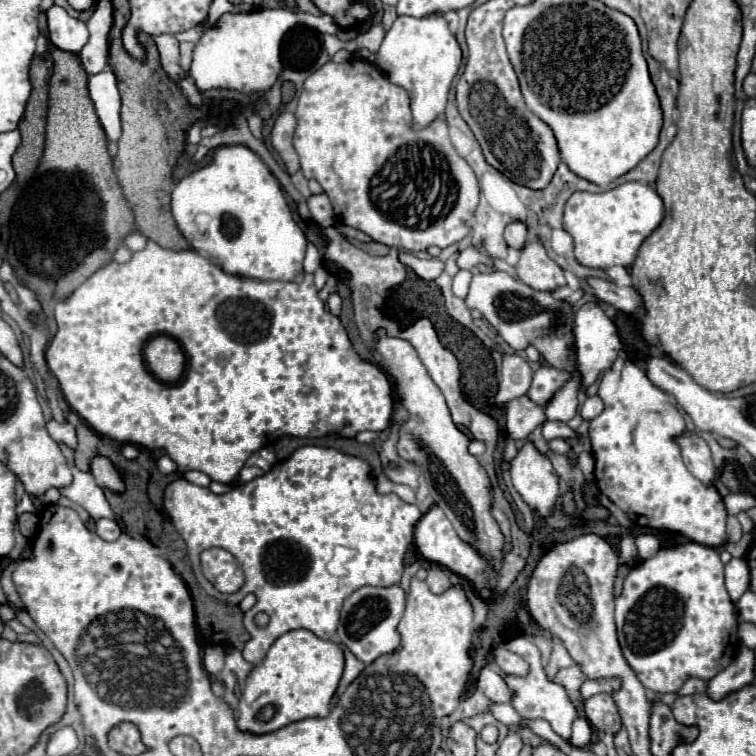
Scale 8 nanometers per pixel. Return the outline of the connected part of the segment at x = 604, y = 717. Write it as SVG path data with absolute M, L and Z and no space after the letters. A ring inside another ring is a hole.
M599 693L599 695L589 697L585 701L585 713L587 713L589 723L599 731L617 733L621 729L617 705L615 705L613 697L607 693Z

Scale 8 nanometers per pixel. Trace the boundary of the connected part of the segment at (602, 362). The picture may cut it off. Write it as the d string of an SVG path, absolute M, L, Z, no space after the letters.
M585 303L573 317L573 339L575 339L575 367L581 373L581 389L587 389L599 373L611 367L611 363L617 359L617 353L623 349L621 339L617 335L617 327L613 321L603 313L603 309L597 303Z

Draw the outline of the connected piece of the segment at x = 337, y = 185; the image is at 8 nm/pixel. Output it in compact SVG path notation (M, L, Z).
M351 59L351 61L345 61L345 63L327 61L321 69L317 69L313 75L309 75L305 79L303 91L299 95L299 105L297 105L295 117L297 117L297 129L295 129L293 145L295 145L295 151L297 151L299 159L301 159L301 171L303 171L303 175L307 179L313 177L313 179L317 179L321 183L321 187L325 189L327 197L331 199L335 215L339 217L339 221L343 225L361 229L363 233L367 233L375 241L385 243L389 247L405 249L405 251L425 251L431 245L437 245L437 247L445 249L445 247L461 241L469 233L469 223L471 223L471 217L473 217L475 207L479 203L479 185L477 185L475 173L469 167L469 163L451 145L445 119L439 117L427 129L413 131L411 129L411 109L409 109L409 95L407 95L407 91L403 91L401 87L395 87L393 83L389 83L383 77L383 73L373 63L367 63L367 61L361 61L361 59Z

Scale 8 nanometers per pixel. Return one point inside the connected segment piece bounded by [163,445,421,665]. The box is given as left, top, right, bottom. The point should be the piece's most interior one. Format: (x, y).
(282, 527)

